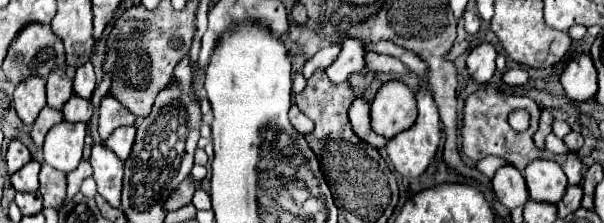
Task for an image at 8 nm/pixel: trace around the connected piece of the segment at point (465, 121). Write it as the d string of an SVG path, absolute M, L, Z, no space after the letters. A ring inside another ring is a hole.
M480 87L476 93L466 97L464 103L464 117L462 117L462 151L472 159L478 161L486 155L496 155L512 163L518 171L524 171L524 167L536 159L550 159L556 161L562 171L568 177L570 185L578 185L582 179L582 163L576 155L566 153L566 155L554 155L550 151L540 151L532 143L532 135L538 129L538 119L540 119L540 109L538 105L528 99L528 97L502 97L496 93L494 87ZM512 109L526 109L530 113L530 127L522 133L514 133L514 129L508 123L508 115Z

